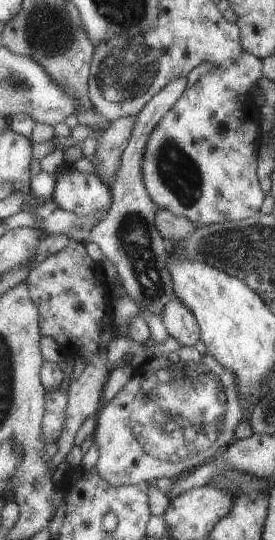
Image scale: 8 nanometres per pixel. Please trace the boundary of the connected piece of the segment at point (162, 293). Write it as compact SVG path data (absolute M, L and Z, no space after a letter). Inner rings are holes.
M186 76L168 81L168 84L164 85L164 88L160 89L160 92L156 93L134 116L130 139L122 151L118 170L108 188L112 197L111 207L94 225L83 242L83 244L94 242L100 248L103 257L116 267L117 275L122 281L122 289L126 291L129 299L134 304L144 307L146 311L150 311L152 315L159 315L164 305L175 298L172 293L172 279L166 269L166 257L170 247L173 247L173 242L162 239L154 227L156 209L143 185L140 163L148 135L185 89Z

